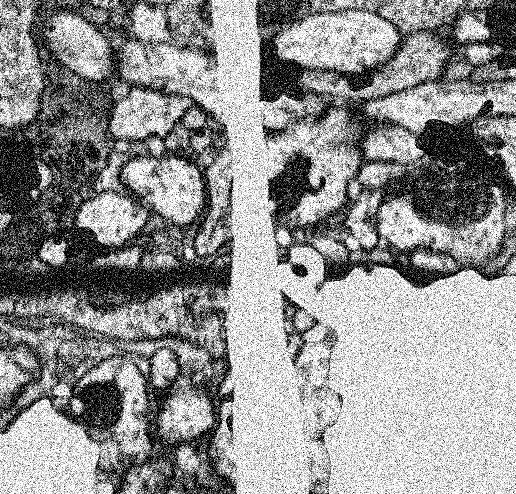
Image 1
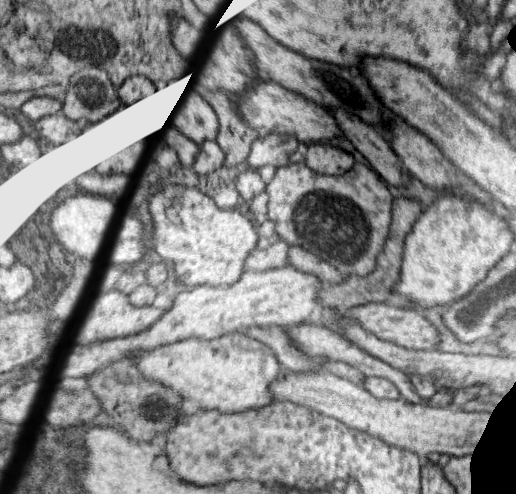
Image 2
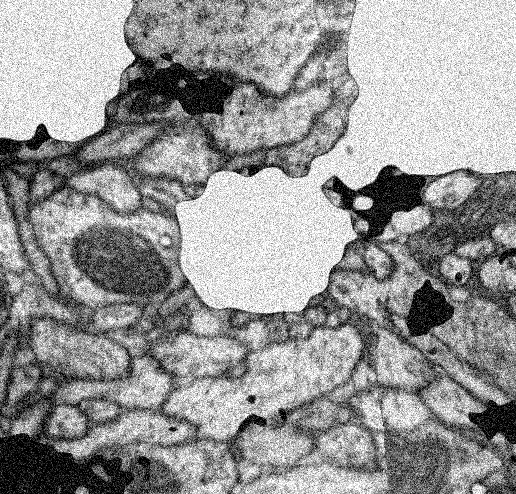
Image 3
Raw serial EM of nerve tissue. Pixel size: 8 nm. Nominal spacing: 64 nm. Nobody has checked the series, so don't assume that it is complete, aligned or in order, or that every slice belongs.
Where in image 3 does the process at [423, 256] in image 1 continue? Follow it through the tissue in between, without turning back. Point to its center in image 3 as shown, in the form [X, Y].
[112, 184]

